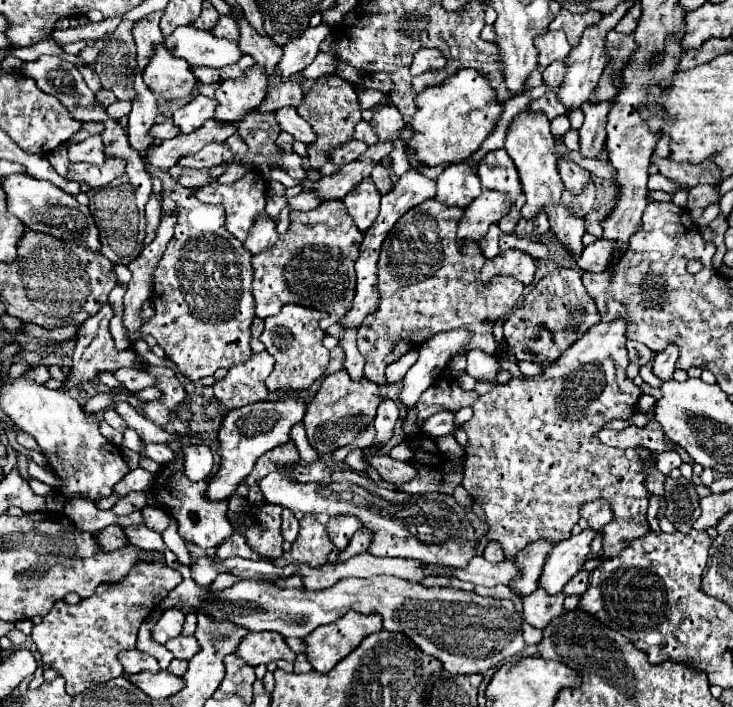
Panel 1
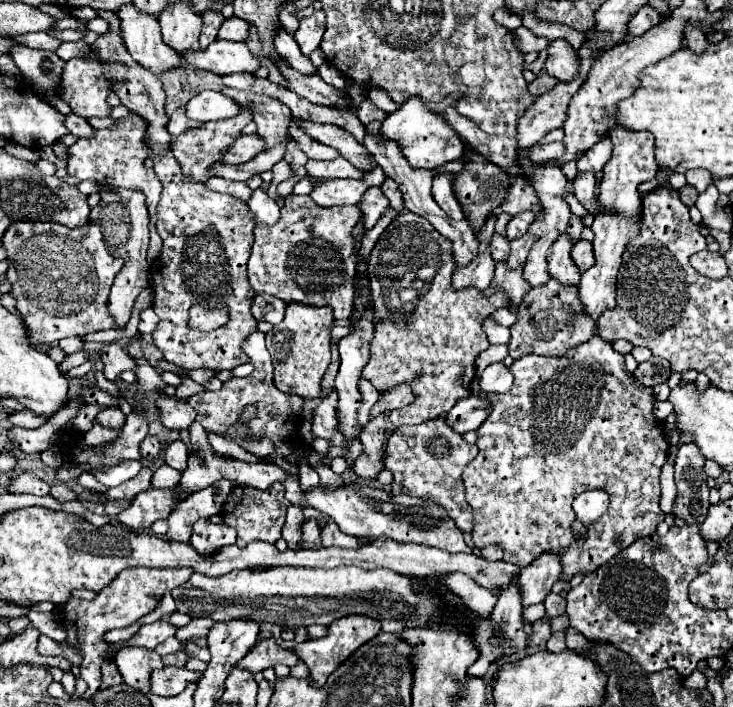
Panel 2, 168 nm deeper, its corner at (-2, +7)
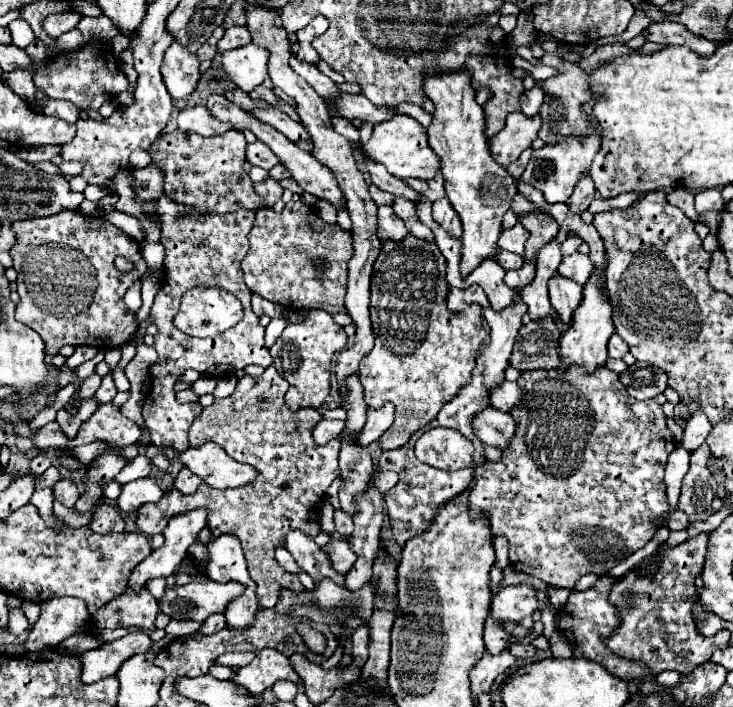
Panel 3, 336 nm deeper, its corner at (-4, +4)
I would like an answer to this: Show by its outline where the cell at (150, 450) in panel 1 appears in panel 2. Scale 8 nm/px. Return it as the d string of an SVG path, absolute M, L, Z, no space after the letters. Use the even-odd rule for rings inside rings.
M180 440L172 442L172 444L164 450L164 462L166 462L168 466L176 468L178 472L184 472L186 460L188 460L188 448L186 448L184 442L180 442Z

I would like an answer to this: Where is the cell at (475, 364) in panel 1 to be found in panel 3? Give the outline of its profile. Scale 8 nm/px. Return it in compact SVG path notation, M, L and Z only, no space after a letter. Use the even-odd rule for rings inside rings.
M506 379L500 385L490 389L492 407L502 409L506 413L520 401L520 397L522 397L522 389L518 389L518 383L512 383L512 381L506 381Z

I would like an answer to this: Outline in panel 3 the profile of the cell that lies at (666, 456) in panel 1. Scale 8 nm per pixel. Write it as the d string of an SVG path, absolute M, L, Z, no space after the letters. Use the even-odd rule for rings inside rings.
M676 509L676 511L672 511L670 513L670 517L668 517L668 529L670 531L678 531L678 529L686 529L688 527L688 517L680 511L680 509Z

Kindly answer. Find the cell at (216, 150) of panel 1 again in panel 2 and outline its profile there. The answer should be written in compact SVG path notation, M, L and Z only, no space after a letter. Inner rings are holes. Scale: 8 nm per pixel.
M258 134L238 136L234 140L234 146L224 154L224 164L244 164L264 150L266 150L264 140Z

